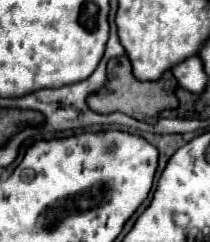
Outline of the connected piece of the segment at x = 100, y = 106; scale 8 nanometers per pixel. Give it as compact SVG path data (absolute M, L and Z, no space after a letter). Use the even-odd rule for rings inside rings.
M118 57L114 61L110 61L106 87L102 87L102 91L90 95L88 105L96 113L116 113L116 111L120 111L120 113L130 115L138 121L156 123L158 117L160 117L160 111L176 109L180 105L180 101L176 97L176 89L178 89L178 81L174 79L172 71L166 71L166 75L162 75L162 79L158 79L158 81L140 81L140 79L134 77L128 57Z

